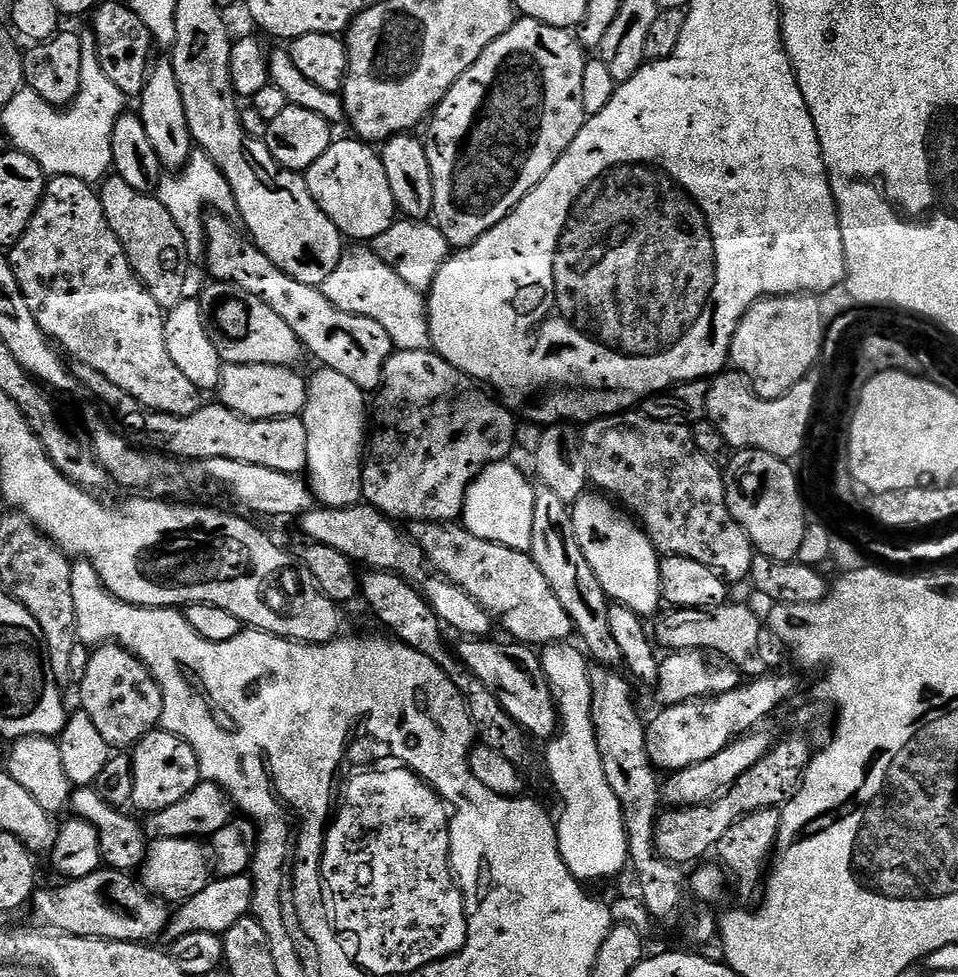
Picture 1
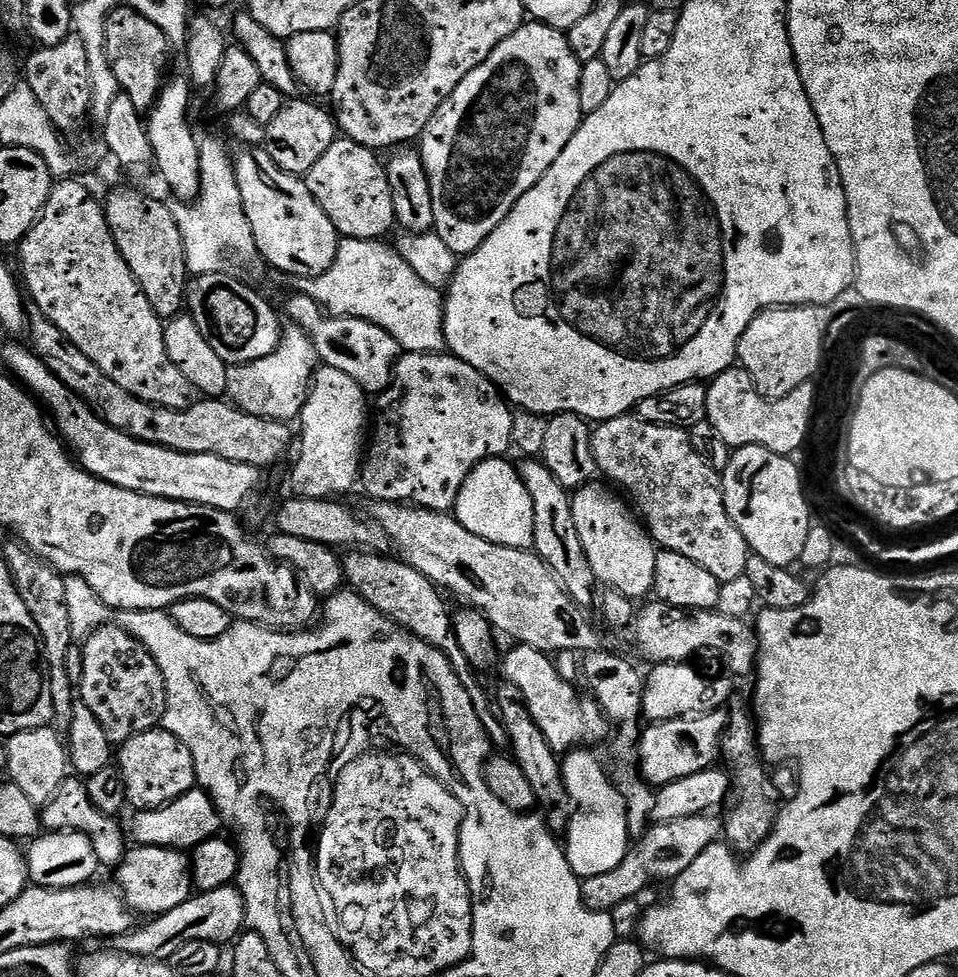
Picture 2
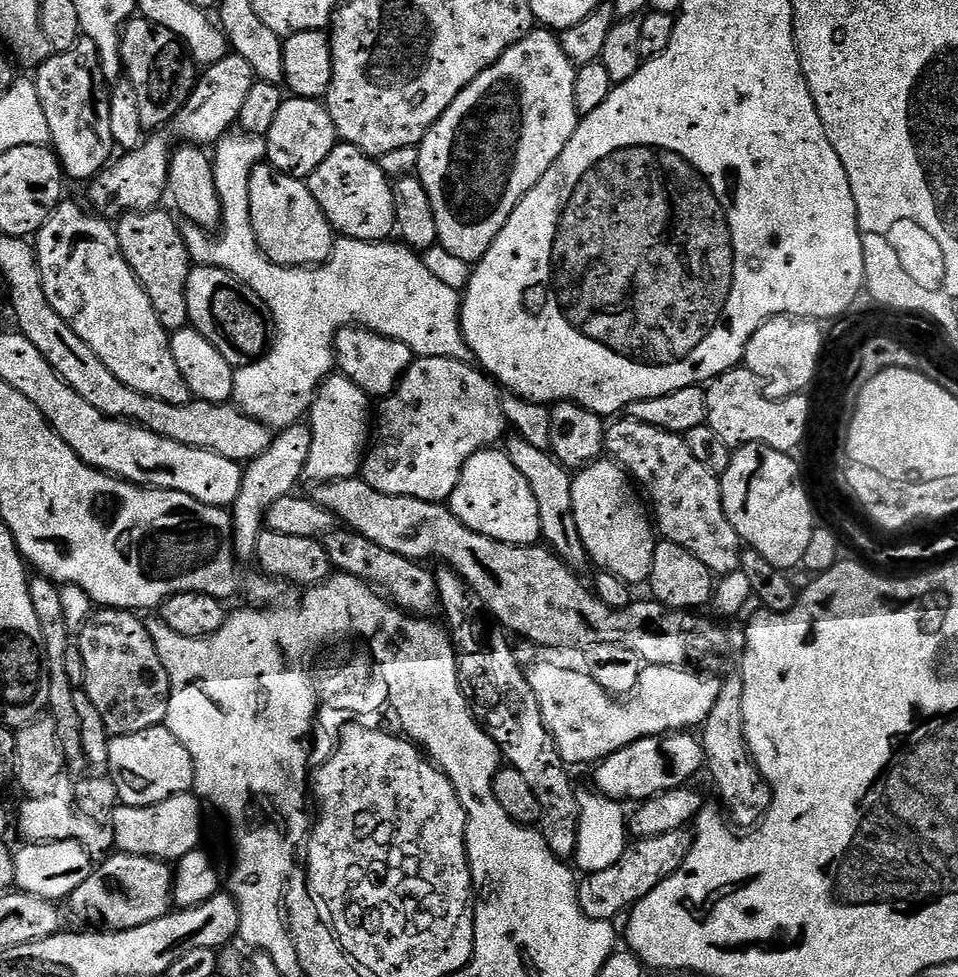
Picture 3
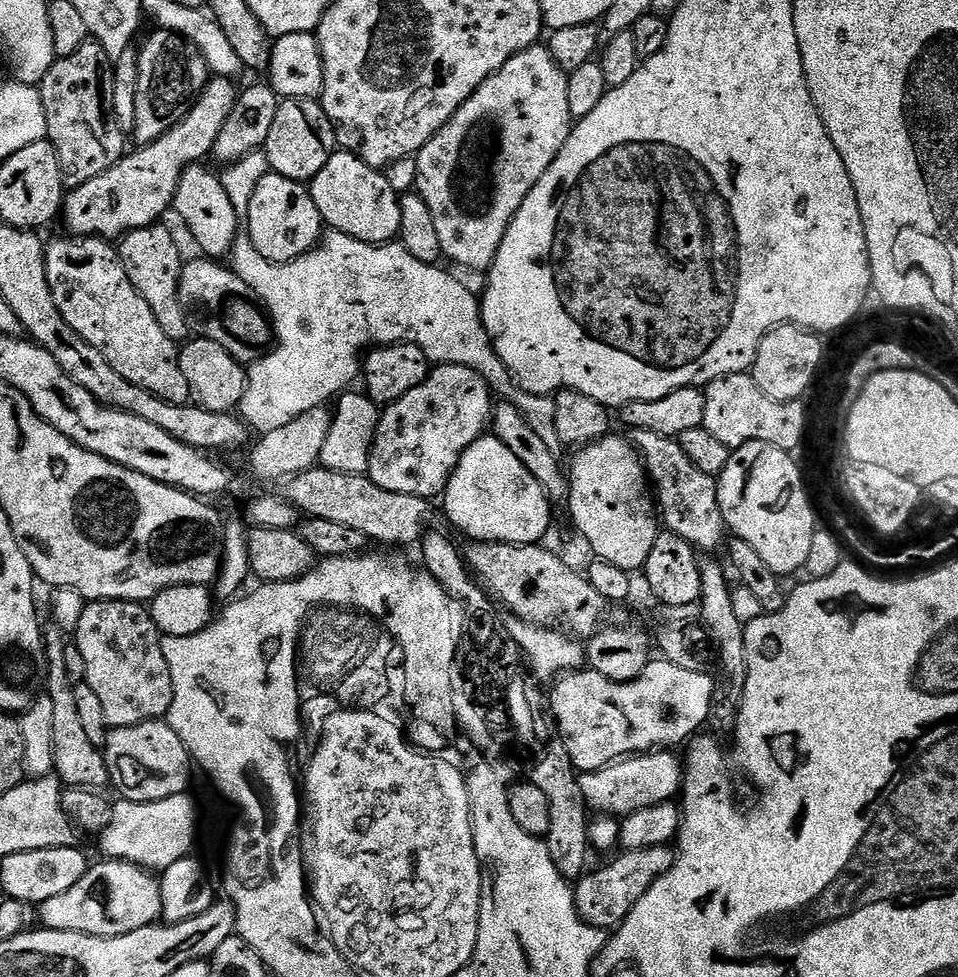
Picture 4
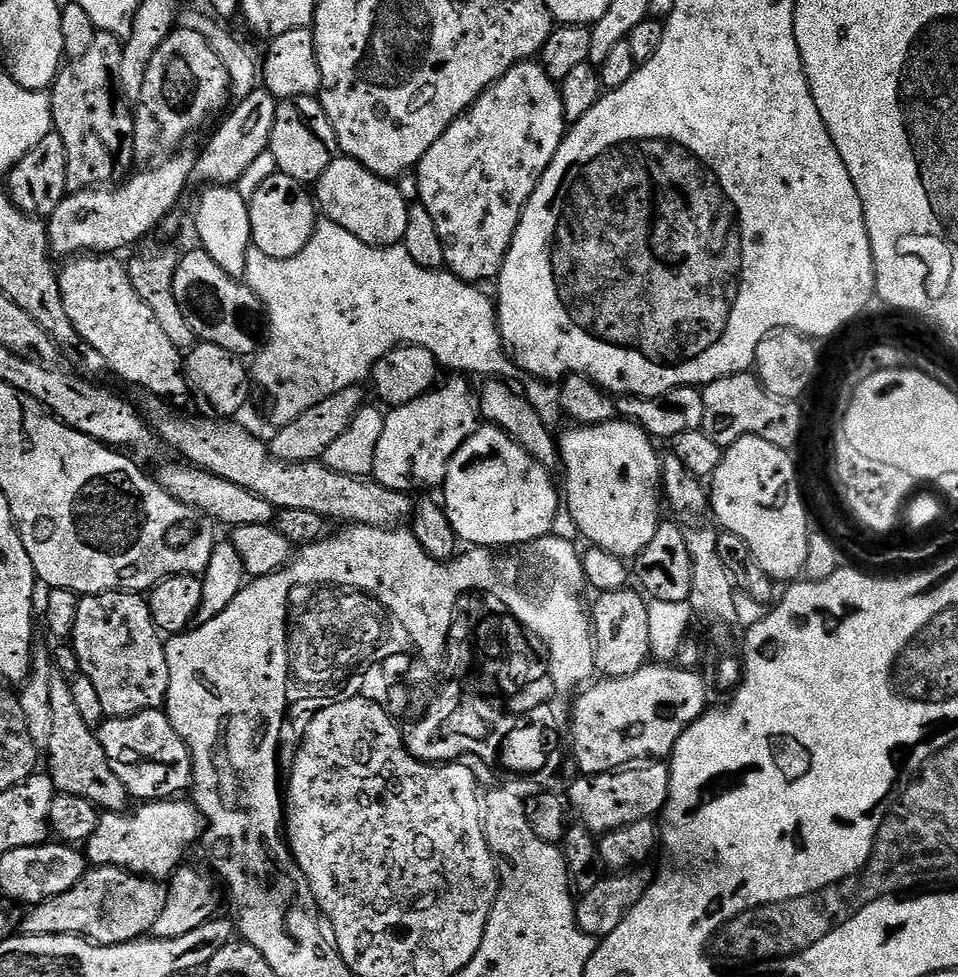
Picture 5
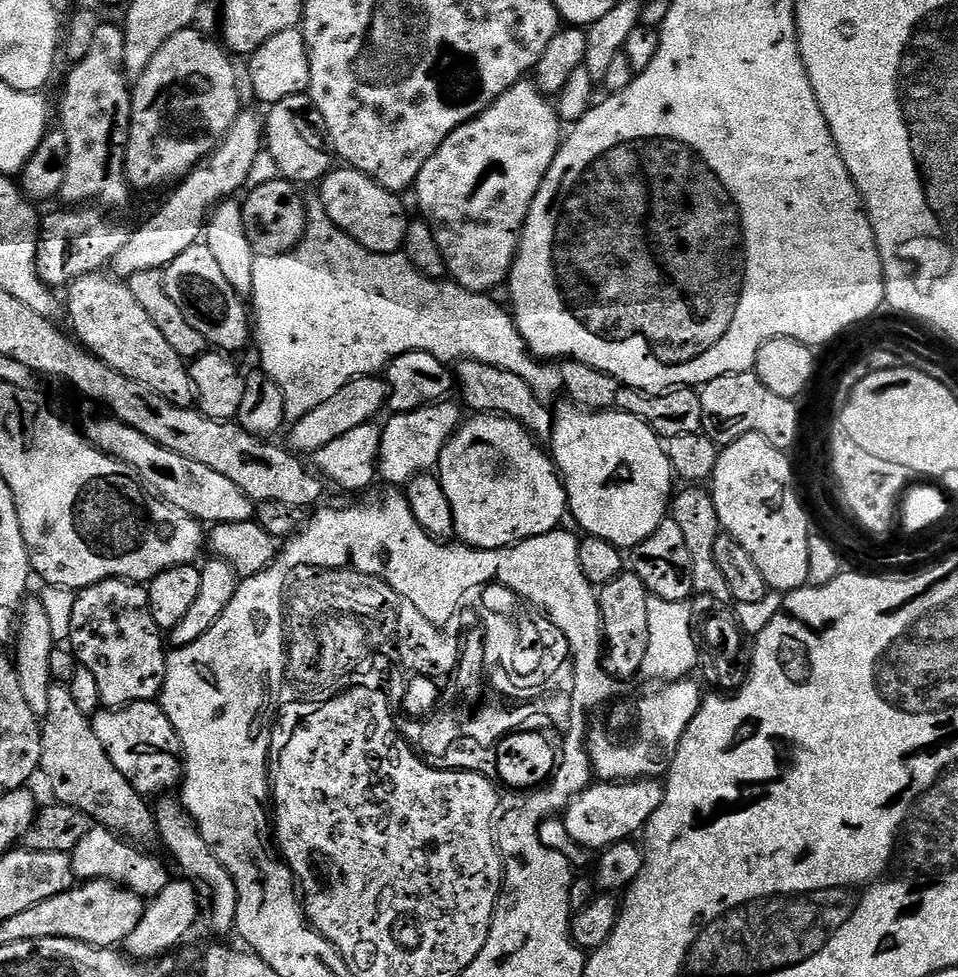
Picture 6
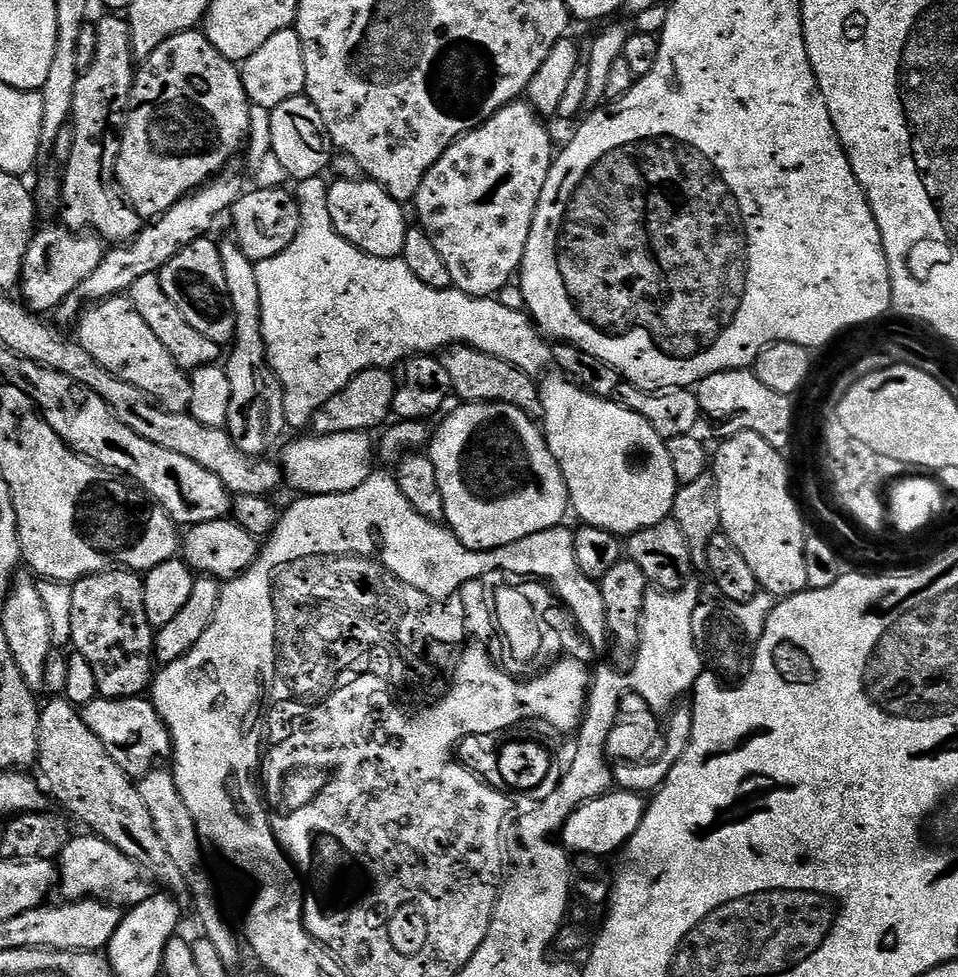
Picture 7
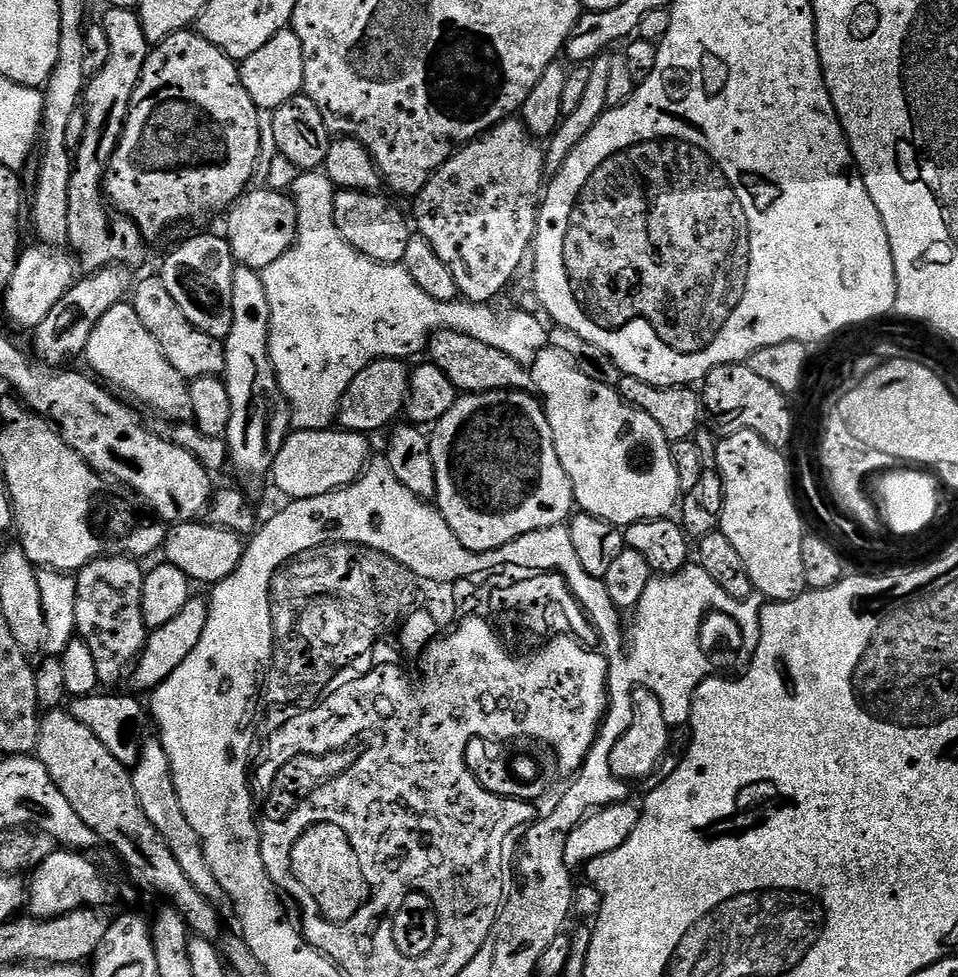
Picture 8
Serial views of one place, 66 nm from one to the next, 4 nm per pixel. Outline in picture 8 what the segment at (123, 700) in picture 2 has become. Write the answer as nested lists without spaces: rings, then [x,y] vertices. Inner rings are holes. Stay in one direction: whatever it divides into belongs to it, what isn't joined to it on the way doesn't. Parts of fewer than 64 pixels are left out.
[[[110,556],[93,560],[75,573],[76,636],[94,658],[97,678],[101,685],[116,684],[120,675],[136,663],[136,657],[148,641],[149,629],[142,618],[142,586],[145,569],[127,556]]]

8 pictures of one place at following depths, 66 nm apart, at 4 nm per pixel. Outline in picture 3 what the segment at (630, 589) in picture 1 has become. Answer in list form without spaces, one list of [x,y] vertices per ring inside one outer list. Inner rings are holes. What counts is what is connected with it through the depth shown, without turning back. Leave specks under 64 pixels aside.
[[[611,458],[595,460],[587,468],[579,469],[572,476],[572,497],[574,522],[578,522],[578,534],[582,538],[582,546],[588,551],[588,560],[596,563],[597,569],[622,578],[630,586],[637,586],[636,584],[640,583],[643,585],[652,572],[658,536],[654,531],[653,521],[646,511],[645,501],[638,495],[628,473]]]

